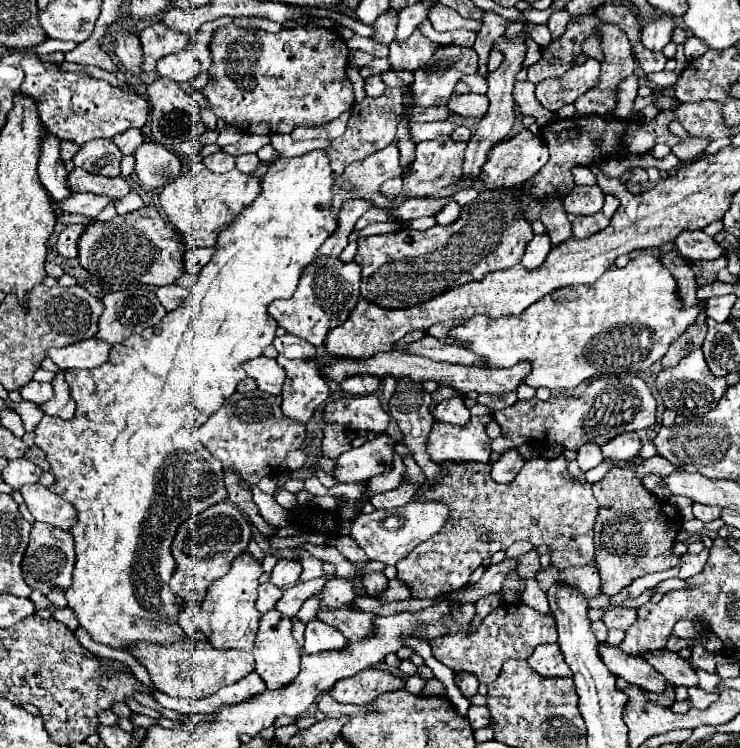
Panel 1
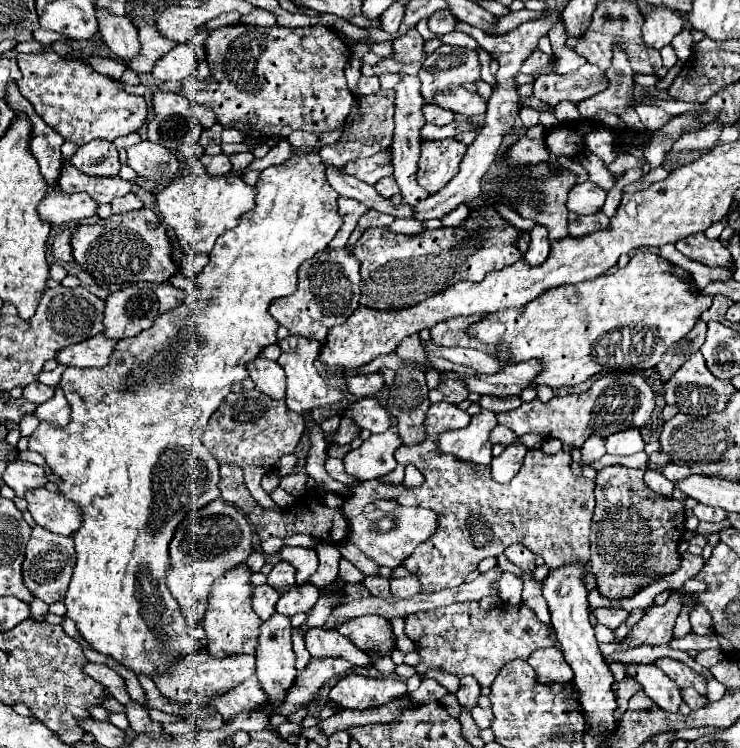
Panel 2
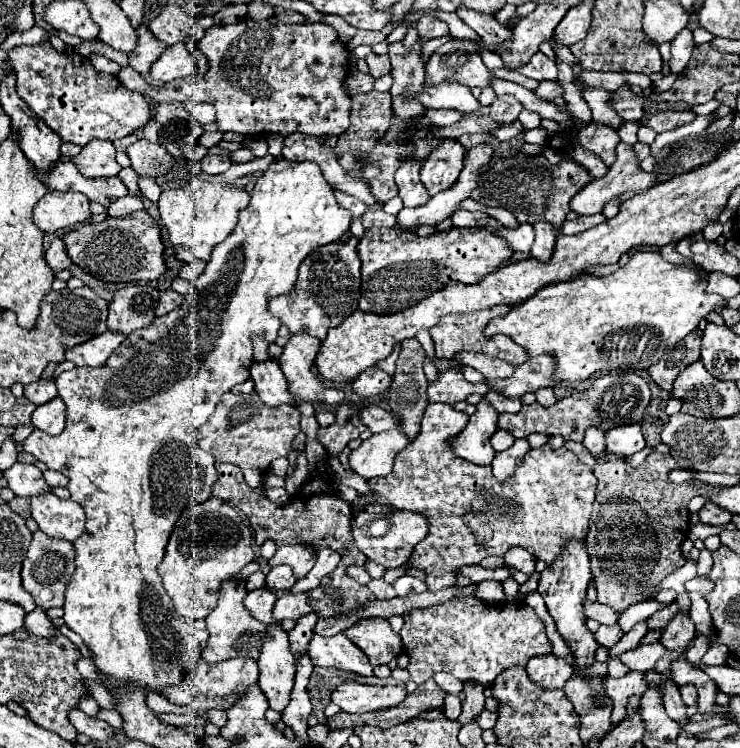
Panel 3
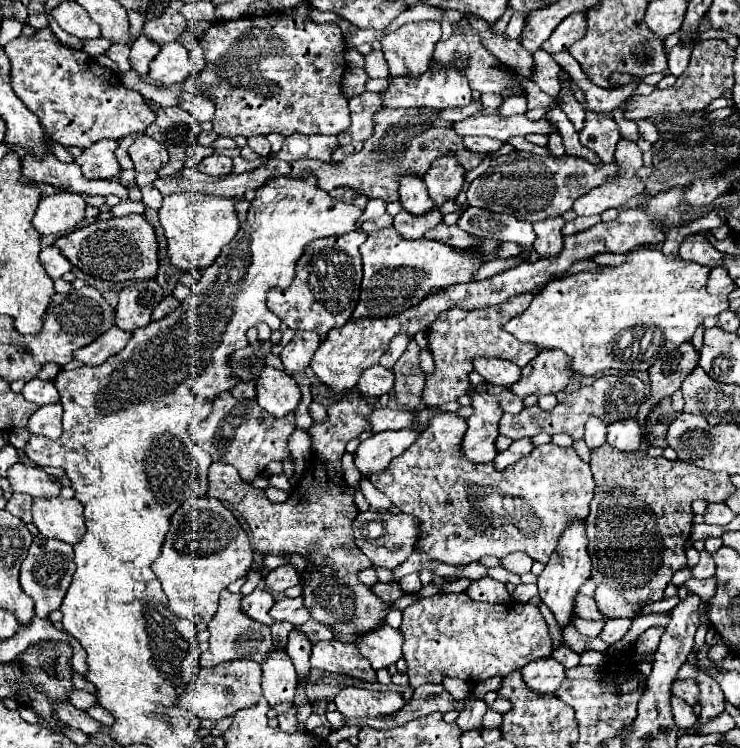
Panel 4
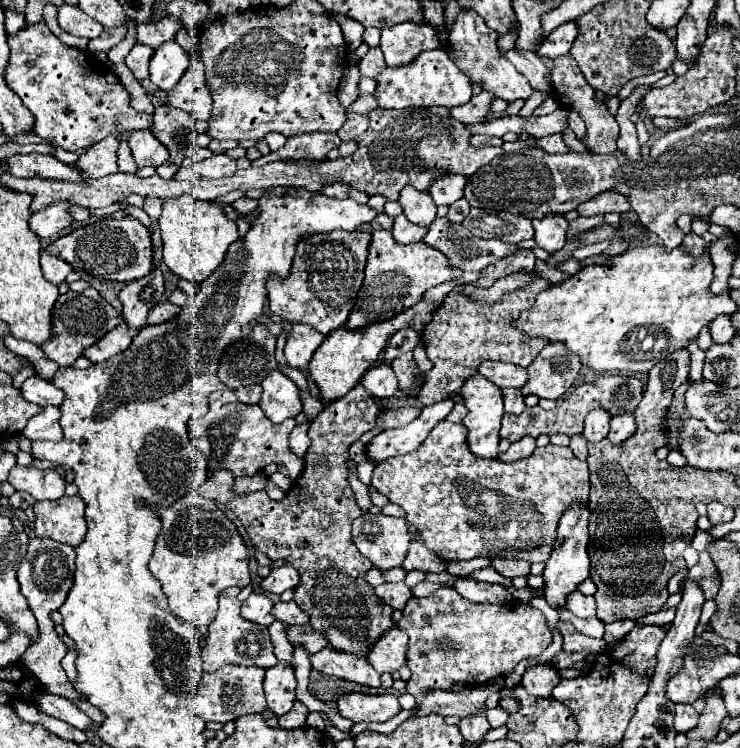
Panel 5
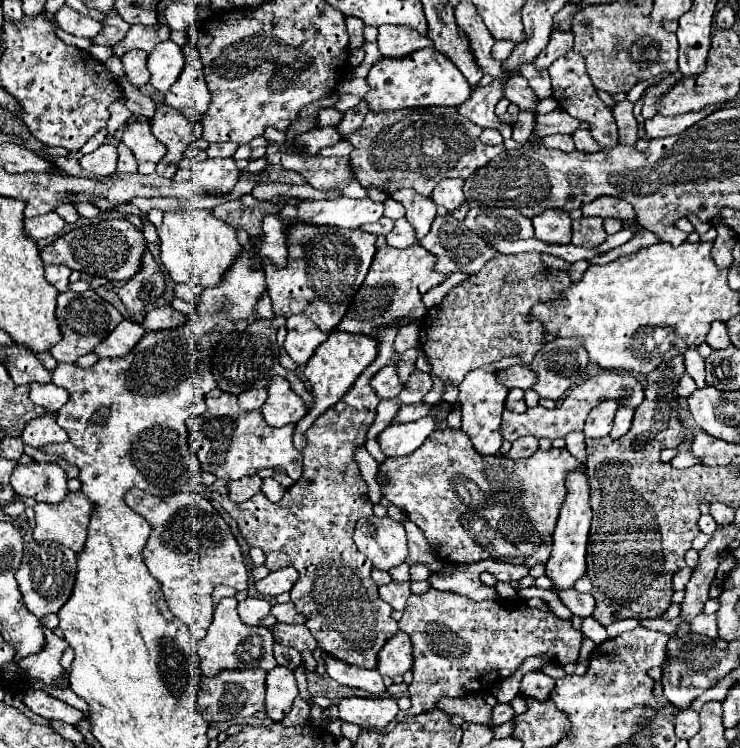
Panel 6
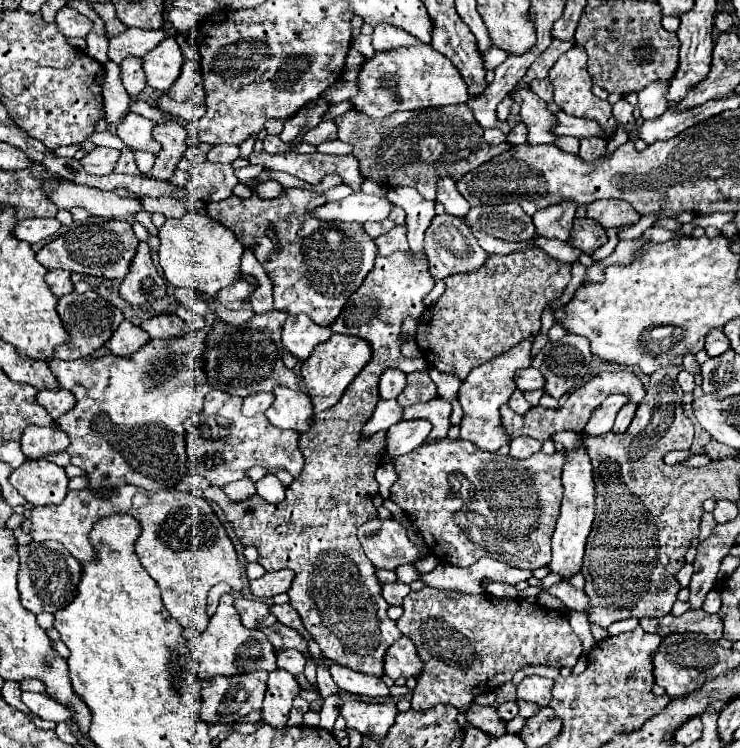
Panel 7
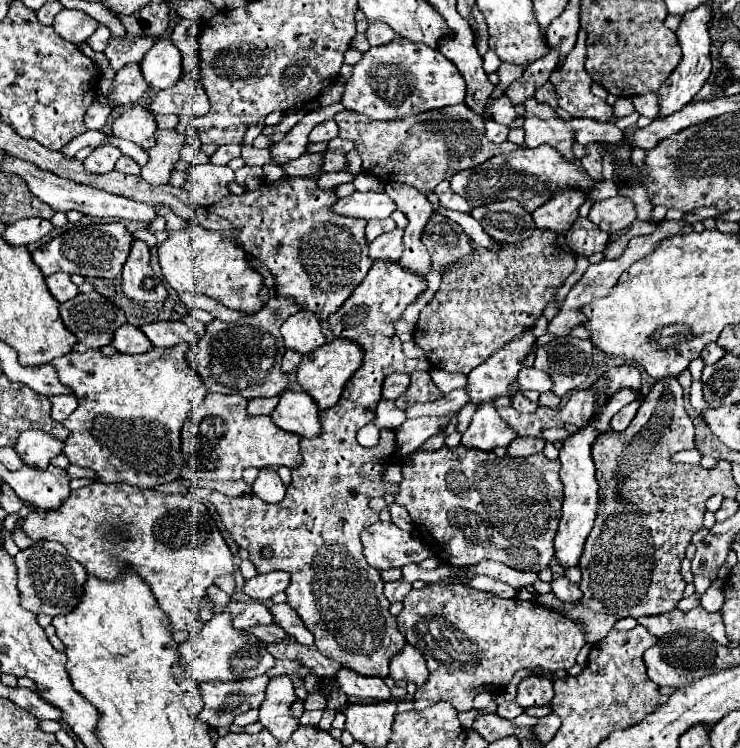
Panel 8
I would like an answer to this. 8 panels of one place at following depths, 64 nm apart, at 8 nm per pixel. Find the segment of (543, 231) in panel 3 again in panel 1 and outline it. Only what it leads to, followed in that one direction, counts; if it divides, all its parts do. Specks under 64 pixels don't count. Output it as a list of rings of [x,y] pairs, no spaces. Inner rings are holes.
[[[534,236],[526,244],[526,252],[522,256],[522,266],[526,270],[536,270],[544,262],[544,258],[548,256],[550,248],[552,248],[552,244],[550,244],[548,236]]]

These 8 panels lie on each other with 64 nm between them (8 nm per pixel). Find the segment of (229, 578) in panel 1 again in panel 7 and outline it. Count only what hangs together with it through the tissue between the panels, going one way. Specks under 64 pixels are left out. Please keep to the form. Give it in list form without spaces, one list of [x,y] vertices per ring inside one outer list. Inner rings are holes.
[[[224,594],[220,598],[220,606],[216,614],[210,618],[210,624],[202,636],[190,640],[190,654],[198,662],[196,674],[200,680],[208,680],[216,674],[244,674],[254,670],[276,670],[274,646],[262,630],[250,630],[240,624],[240,616],[234,608],[234,596]]]

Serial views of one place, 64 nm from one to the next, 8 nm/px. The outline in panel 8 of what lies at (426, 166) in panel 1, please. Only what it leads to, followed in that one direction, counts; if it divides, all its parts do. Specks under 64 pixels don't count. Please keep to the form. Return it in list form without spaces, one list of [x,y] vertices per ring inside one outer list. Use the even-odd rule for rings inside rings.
[[[448,180],[440,182],[434,192],[436,192],[440,204],[442,204],[444,208],[448,208],[448,210],[458,210],[458,212],[470,212],[470,210],[472,210],[472,206],[470,206],[462,196],[458,196],[456,192],[452,192]]]

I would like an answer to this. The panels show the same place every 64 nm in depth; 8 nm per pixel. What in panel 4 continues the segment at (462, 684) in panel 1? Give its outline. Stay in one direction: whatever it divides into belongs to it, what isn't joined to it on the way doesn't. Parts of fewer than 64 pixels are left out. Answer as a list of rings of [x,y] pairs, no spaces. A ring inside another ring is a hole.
[[[470,692],[462,702],[464,702],[464,708],[462,708],[462,712],[460,712],[456,724],[458,724],[462,730],[464,730],[464,728],[468,728],[468,730],[482,728],[482,726],[480,726],[480,720],[482,720],[484,712],[488,710],[486,702],[484,702],[482,698],[476,698],[474,692]]]

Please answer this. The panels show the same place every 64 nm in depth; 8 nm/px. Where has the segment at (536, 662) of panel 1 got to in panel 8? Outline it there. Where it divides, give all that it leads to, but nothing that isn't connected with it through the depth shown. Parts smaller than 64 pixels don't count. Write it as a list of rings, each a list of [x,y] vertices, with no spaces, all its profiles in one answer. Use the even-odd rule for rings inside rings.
[[[530,676],[530,678],[524,678],[520,682],[518,694],[516,694],[516,702],[522,708],[528,708],[528,706],[548,706],[552,696],[554,696],[552,680],[540,678],[540,676]]]

